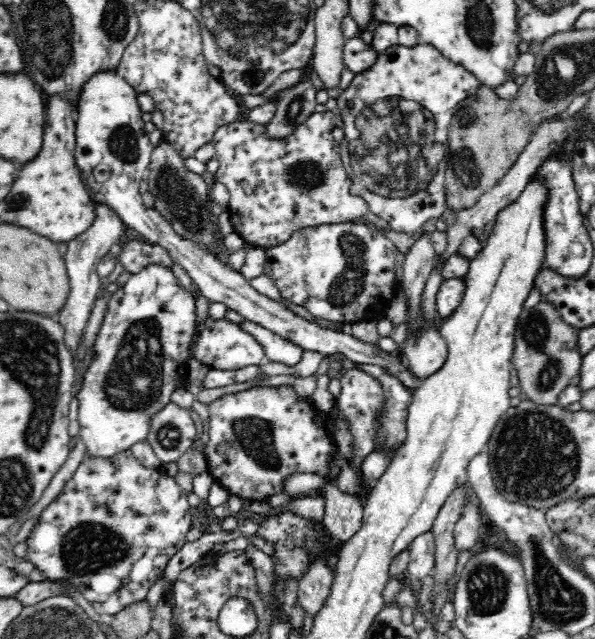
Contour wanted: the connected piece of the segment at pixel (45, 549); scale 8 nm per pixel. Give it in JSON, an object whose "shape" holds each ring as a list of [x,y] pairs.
{"shape":[[[131,451],[109,458],[86,452],[77,471],[59,496],[47,505],[26,539],[26,559],[50,581],[71,584],[103,615],[115,615],[133,602],[145,600],[151,585],[166,571],[169,561],[185,545],[188,532],[196,523],[187,494],[168,474],[155,478],[155,469],[145,469]]]}

